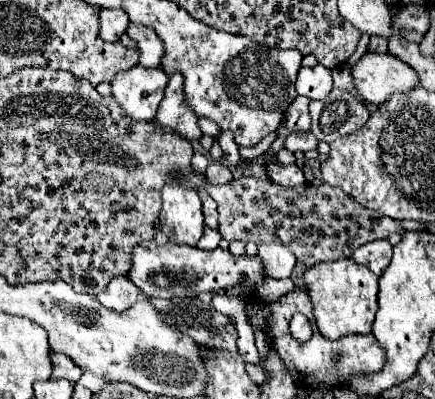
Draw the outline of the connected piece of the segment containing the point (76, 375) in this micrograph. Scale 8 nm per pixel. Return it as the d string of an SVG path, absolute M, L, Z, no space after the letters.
M51 354L51 362L53 362L53 374L51 374L51 380L61 380L61 378L65 378L65 380L69 380L69 382L77 382L79 378L81 378L81 374L83 374L83 370L71 360L71 358L67 358L65 354Z

